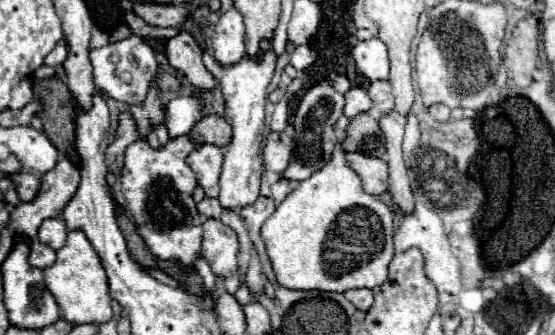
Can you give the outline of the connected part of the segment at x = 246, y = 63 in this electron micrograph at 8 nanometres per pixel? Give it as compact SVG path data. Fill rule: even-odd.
M263 39L261 51L257 59L243 57L233 67L221 67L206 50L202 52L202 60L208 71L215 75L221 85L221 93L225 99L225 117L233 127L233 139L225 149L223 171L221 171L221 193L219 201L223 207L239 209L253 203L259 197L259 183L263 172L261 148L263 129L265 129L265 103L267 103L267 85L273 79L277 55L273 51L273 41Z

